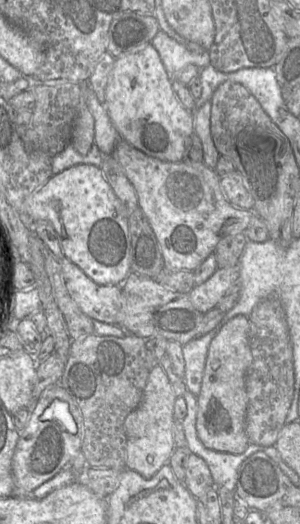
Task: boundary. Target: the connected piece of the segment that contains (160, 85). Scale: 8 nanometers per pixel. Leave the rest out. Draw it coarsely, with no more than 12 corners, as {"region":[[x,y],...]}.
{"region":[[156,48],[116,57],[105,88],[121,138],[183,160],[194,111]]}

